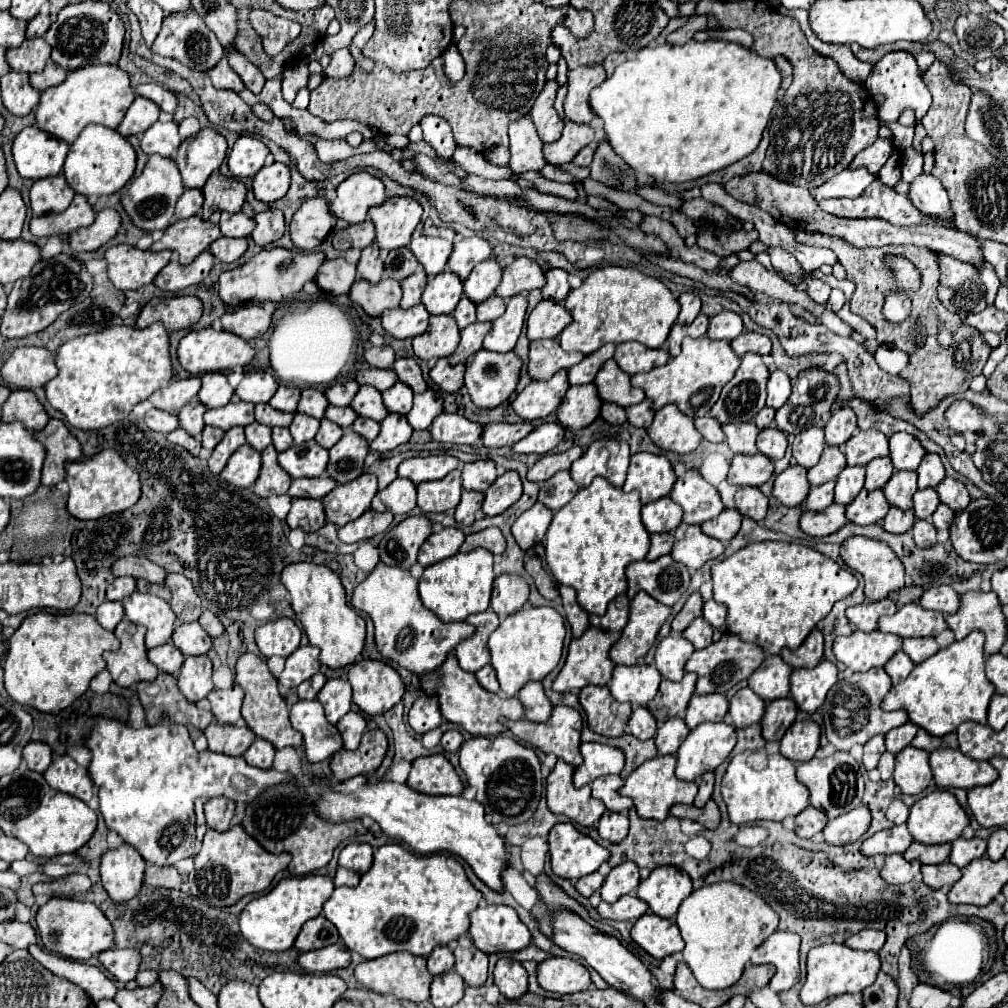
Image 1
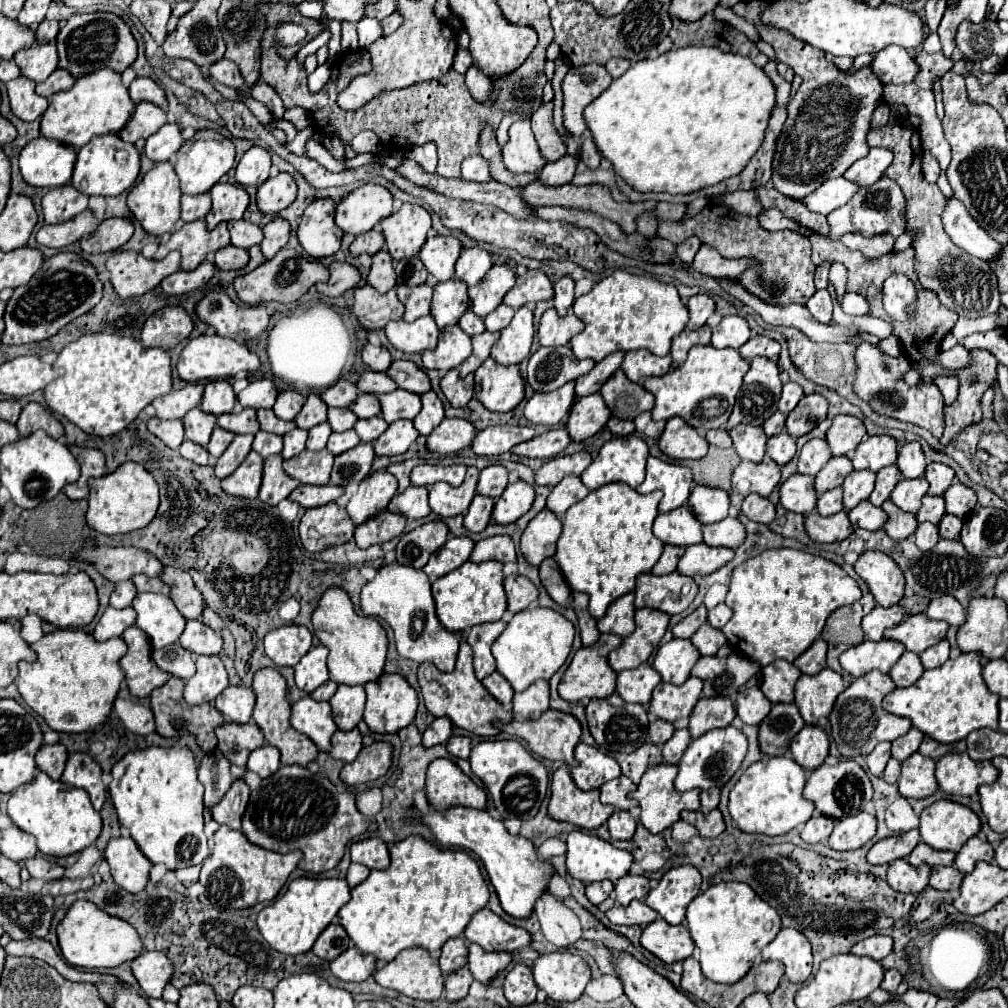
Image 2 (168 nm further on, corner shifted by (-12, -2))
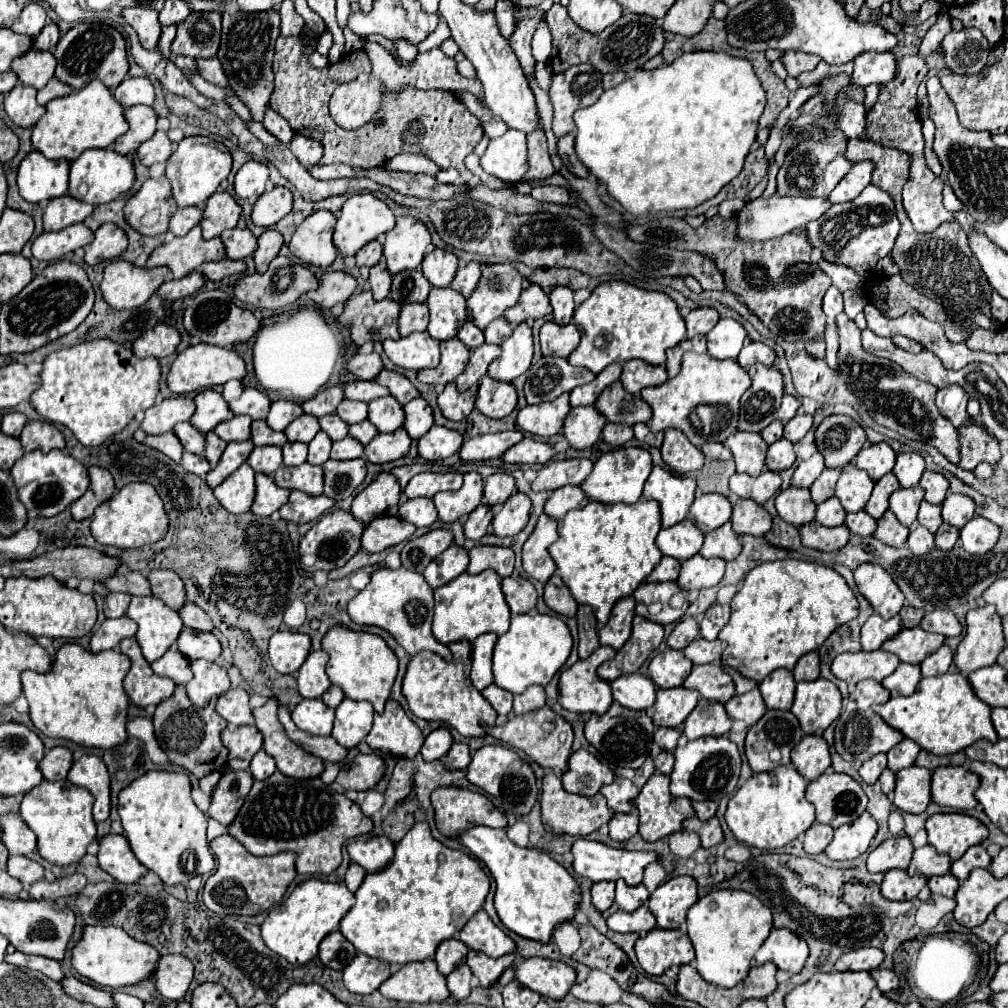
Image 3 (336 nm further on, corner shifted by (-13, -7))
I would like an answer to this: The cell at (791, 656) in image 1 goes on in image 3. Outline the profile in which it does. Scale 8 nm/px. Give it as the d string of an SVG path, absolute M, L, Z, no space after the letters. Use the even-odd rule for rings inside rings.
M816 651L806 653L794 667L796 681L814 681L820 677L820 657Z

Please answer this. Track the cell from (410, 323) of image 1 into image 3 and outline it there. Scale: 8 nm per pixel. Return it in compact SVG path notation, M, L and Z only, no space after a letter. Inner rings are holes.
M416 331L400 339L388 339L384 341L384 353L394 365L416 371L436 367L440 361L438 341L432 339L428 331Z

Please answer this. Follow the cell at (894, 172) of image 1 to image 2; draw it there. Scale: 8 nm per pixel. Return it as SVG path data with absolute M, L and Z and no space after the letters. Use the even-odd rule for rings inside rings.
M887 124L881 128L871 128L871 132L867 134L867 144L871 148L881 146L893 152L893 162L885 170L885 176L895 180L901 186L907 200L905 220L907 220L907 230L917 234L913 238L911 248L915 250L915 274L921 286L927 290L935 290L939 300L947 308L955 310L959 316L977 318L977 316L997 314L999 290L997 290L995 274L985 262L975 260L973 256L967 256L961 248L957 248L943 230L941 212L943 212L943 204L947 204L945 202L947 198L941 194L937 184L929 184L923 178L923 172L921 172L923 150L921 150L919 132L915 128L911 130L905 126Z

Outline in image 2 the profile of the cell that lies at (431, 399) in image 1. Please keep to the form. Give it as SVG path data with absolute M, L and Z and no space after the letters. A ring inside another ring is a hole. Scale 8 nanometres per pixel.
M431 390L431 392L425 392L421 394L421 412L415 416L413 424L417 428L419 434L423 436L429 436L433 432L433 428L445 418L445 412L443 412L443 404L441 400L437 398L437 394Z

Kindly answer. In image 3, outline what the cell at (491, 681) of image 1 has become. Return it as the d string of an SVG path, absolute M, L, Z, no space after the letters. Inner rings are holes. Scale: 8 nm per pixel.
M488 685L486 689L482 689L482 695L494 705L494 709L500 713L500 715L508 715L512 711L512 701L514 701L514 695L500 689L498 685Z

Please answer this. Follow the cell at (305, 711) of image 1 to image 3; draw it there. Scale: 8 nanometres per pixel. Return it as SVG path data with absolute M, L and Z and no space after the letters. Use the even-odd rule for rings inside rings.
M302 699L292 711L292 721L310 735L328 737L332 733L334 709L326 707L320 699Z

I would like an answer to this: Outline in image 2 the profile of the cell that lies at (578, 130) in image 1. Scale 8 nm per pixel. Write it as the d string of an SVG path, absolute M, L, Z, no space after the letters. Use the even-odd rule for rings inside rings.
M569 154L557 162L545 164L545 168L541 170L541 176L539 176L541 184L553 186L553 188L569 184L573 180L573 174L575 174L575 164L577 164L577 158L573 158Z

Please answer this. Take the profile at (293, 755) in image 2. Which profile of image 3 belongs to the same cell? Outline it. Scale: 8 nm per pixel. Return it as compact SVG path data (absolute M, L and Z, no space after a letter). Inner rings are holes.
M268 697L268 701L254 709L254 719L258 731L264 735L264 751L274 757L276 767L294 779L318 777L324 769L322 759L308 753L286 735L278 719L278 699Z

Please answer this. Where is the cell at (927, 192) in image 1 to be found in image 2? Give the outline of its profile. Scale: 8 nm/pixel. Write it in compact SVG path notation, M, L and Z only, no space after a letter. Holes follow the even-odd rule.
M957 198L947 200L947 206L943 210L943 226L949 238L959 248L983 262L997 260L1003 250L1003 246L991 236L987 236L987 232L969 216L967 208Z

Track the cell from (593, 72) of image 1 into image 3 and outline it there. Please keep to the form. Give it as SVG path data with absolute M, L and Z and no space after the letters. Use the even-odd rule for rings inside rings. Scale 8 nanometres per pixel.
M582 63L562 73L556 73L550 85L550 99L554 105L554 123L552 131L556 137L568 135L574 131L572 115L596 103L602 95L602 73L592 65Z

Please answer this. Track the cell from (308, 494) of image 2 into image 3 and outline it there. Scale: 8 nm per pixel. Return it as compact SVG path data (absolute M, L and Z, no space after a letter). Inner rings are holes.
M292 491L288 503L282 505L282 509L280 509L280 517L286 521L292 521L292 523L308 523L308 521L314 521L320 515L324 515L328 509L332 509L334 503L336 501L332 501L326 495L312 497L302 491Z

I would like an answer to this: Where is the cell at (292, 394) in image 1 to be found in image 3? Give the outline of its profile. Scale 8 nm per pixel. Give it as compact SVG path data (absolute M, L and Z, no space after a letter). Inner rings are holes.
M278 399L272 403L270 407L270 413L266 417L268 425L276 431L284 431L294 419L298 419L302 415L302 407L300 403L294 403L294 401L288 401L288 399Z

